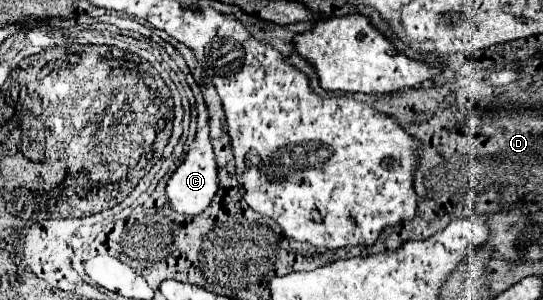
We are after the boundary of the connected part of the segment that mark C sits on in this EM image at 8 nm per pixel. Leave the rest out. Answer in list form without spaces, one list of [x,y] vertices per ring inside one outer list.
[[[162,43],[164,50],[175,61],[177,66],[182,69],[182,73],[186,75],[186,80],[194,97],[196,97],[196,111],[198,111],[198,123],[196,123],[196,137],[184,157],[184,161],[178,165],[178,169],[172,173],[172,177],[168,179],[166,183],[166,197],[168,197],[168,205],[172,211],[180,213],[180,215],[198,215],[202,213],[204,209],[208,209],[212,197],[216,195],[216,189],[218,189],[218,175],[216,175],[216,165],[214,165],[214,151],[210,147],[210,139],[208,139],[208,111],[206,111],[206,103],[202,99],[202,93],[200,93],[200,87],[196,85],[196,81],[188,71],[188,66],[183,59],[183,56],[169,43]]]

